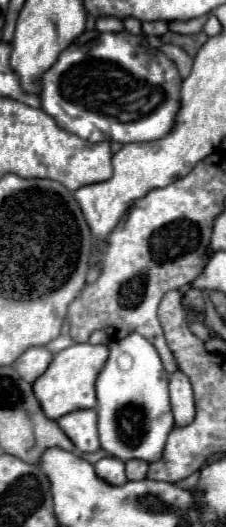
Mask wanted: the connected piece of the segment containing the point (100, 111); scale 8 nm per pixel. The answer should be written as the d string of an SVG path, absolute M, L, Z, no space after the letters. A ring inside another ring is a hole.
M101 33L97 39L85 45L67 47L55 65L41 77L43 89L37 93L41 109L55 119L55 123L85 139L85 141L109 141L109 143L151 143L167 137L175 125L177 111L181 107L181 77L175 63L159 49L151 47L143 35Z

